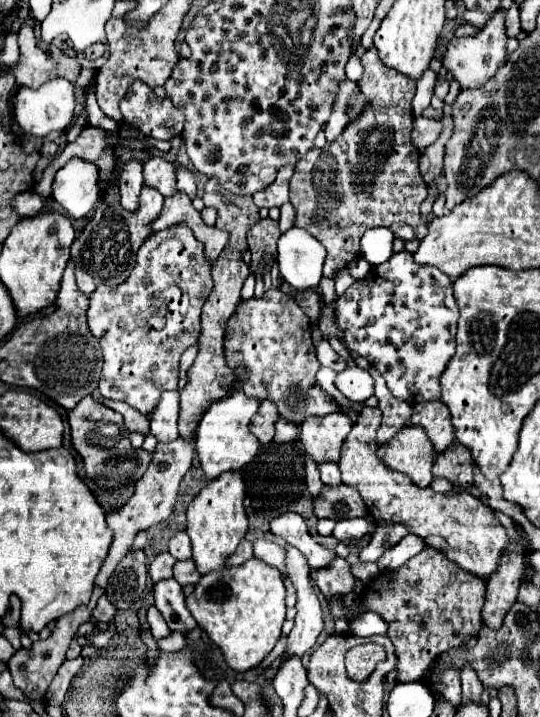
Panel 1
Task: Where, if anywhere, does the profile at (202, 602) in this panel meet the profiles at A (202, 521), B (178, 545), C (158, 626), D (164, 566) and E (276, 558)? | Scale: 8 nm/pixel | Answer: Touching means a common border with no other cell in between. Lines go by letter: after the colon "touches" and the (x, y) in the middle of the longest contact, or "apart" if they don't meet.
A: touches (213, 571)
B: apart
C: apart
D: apart
E: touches (269, 565)

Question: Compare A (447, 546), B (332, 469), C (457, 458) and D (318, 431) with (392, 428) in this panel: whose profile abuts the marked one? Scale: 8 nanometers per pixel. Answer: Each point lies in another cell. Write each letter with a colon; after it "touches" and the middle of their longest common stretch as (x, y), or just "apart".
A: touches (378, 426)
B: apart
C: apart
D: apart

